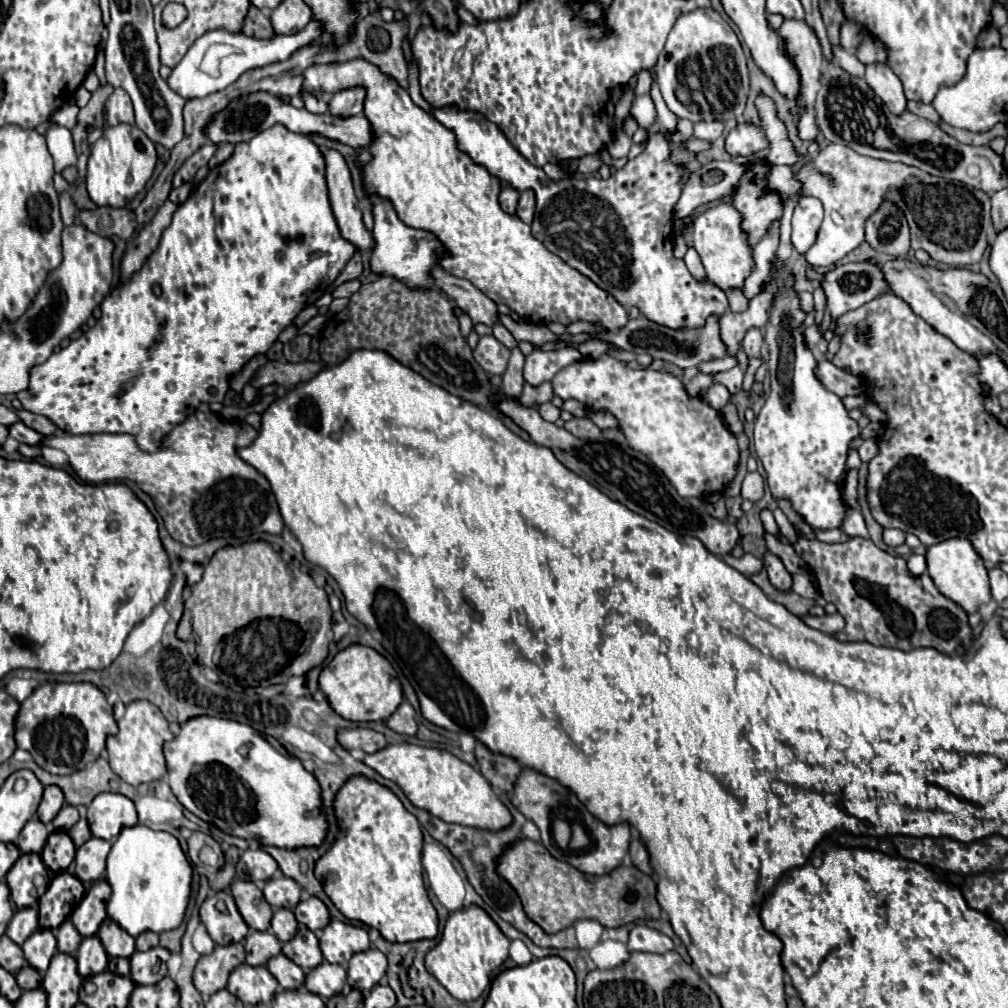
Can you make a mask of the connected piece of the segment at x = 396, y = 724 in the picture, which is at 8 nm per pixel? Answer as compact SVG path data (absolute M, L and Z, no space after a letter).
M402 702L398 710L388 718L386 722L394 732L406 734L406 736L416 736L418 734L418 724L414 718L414 708L408 702Z

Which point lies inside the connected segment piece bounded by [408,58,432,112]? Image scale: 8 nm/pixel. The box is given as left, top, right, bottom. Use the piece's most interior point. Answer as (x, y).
(413, 85)

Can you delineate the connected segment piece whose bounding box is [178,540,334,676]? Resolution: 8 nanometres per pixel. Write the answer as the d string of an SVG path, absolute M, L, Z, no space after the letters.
M246 542L242 546L228 546L218 550L198 584L192 586L192 594L184 604L184 616L178 626L178 636L188 640L188 634L196 642L198 658L204 664L212 664L214 650L222 638L246 628L252 620L284 618L298 622L306 634L296 658L290 662L286 676L306 676L312 668L320 666L328 656L328 646L334 638L332 610L326 592L314 584L310 574L302 574L290 568L268 542Z

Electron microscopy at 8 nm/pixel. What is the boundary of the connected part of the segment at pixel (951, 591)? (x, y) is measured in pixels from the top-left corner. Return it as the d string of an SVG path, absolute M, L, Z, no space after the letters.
M948 538L940 544L934 544L926 550L926 564L928 574L934 580L936 588L950 600L954 600L958 606L962 606L968 614L976 612L982 604L990 600L990 586L988 586L988 570L984 566L984 560L978 556L970 540L966 538Z

